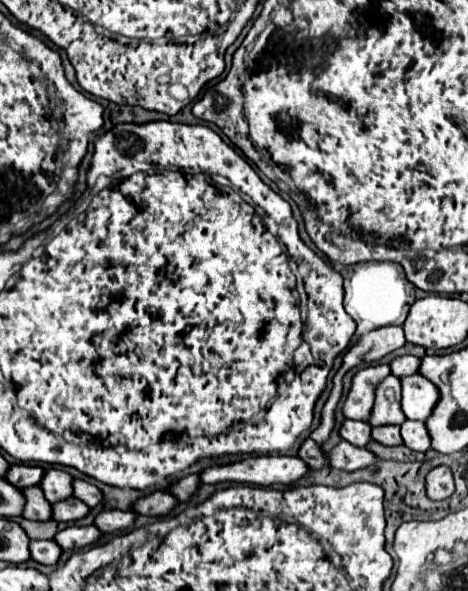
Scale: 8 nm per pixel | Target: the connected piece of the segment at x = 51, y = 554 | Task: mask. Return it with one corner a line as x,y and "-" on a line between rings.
30,541
30,555
40,565
56,565
62,549
54,541

